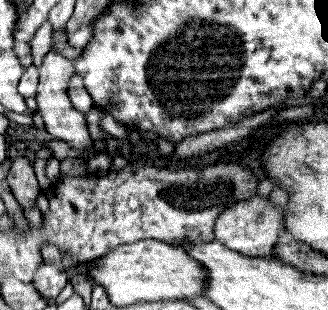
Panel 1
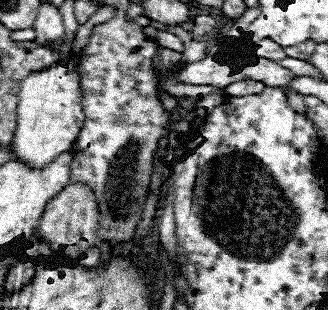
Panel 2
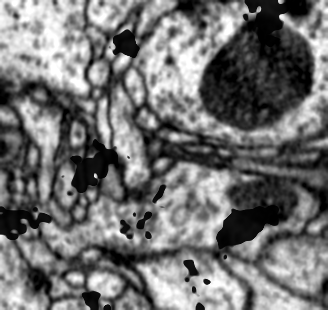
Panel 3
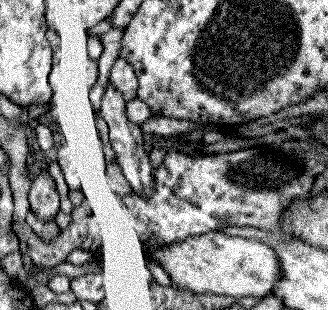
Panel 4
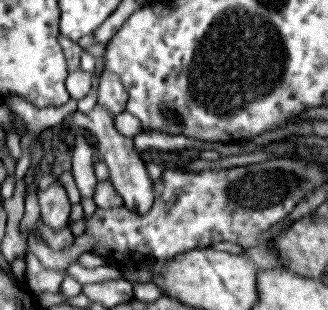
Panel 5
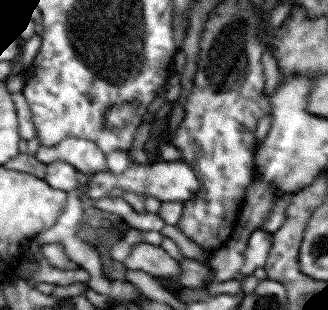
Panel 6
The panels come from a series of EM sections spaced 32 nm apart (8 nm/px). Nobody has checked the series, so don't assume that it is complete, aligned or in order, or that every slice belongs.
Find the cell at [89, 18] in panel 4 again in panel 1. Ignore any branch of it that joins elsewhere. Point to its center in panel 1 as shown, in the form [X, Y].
[29, 24]

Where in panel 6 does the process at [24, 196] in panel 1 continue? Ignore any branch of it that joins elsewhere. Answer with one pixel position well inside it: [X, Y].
[151, 258]

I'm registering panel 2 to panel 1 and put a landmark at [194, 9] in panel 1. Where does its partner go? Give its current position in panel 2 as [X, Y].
[305, 221]

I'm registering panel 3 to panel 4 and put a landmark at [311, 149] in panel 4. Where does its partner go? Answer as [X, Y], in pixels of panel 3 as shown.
[308, 191]

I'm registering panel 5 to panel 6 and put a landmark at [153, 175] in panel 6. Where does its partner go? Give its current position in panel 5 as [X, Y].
[130, 166]

